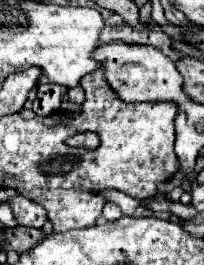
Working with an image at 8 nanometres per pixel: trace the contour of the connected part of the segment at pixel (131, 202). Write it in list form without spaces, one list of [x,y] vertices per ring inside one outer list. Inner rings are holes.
[[[107,190],[107,192],[105,192],[105,198],[111,200],[111,202],[115,202],[127,216],[133,216],[135,210],[137,210],[139,206],[143,206],[143,200],[131,198],[131,196],[127,196],[127,194],[123,194],[123,192],[117,192],[117,190]]]

